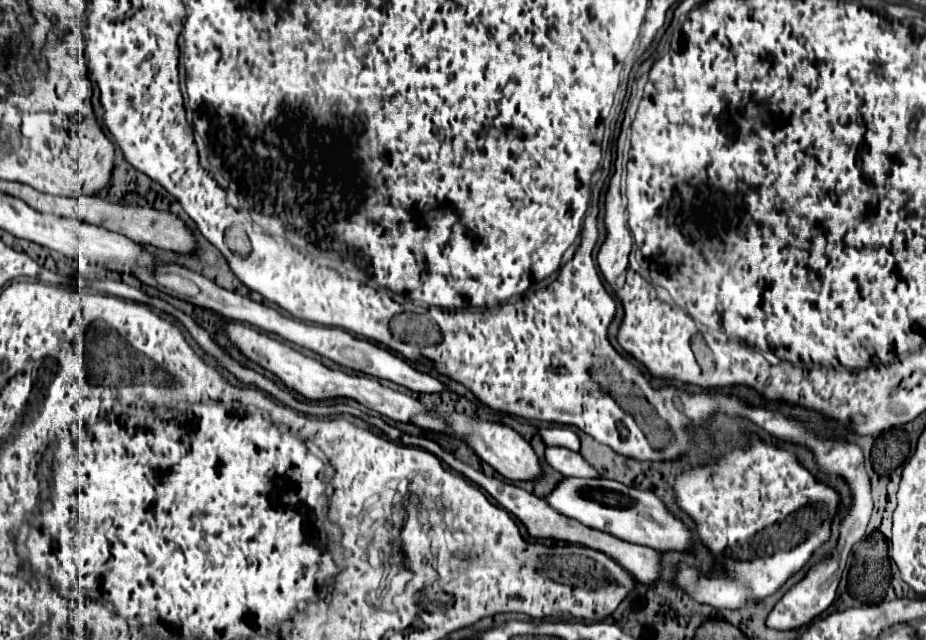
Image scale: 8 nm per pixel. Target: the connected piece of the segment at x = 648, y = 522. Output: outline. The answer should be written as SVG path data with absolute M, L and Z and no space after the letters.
M564 478L556 488L544 496L548 506L566 518L578 520L580 524L608 532L620 540L650 546L658 552L686 550L690 546L692 534L688 528L674 518L652 492L644 492L632 486L624 486L608 478Z

